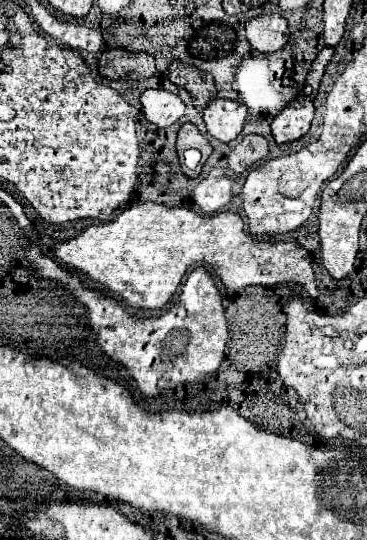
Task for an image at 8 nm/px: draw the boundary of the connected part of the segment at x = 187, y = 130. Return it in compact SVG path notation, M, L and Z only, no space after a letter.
M183 123L179 127L179 133L177 133L177 155L181 157L183 151L189 149L189 147L195 147L195 149L201 151L201 155L203 155L201 157L201 165L207 161L207 157L213 151L211 145L209 145L209 141L199 133L199 129L193 123Z

